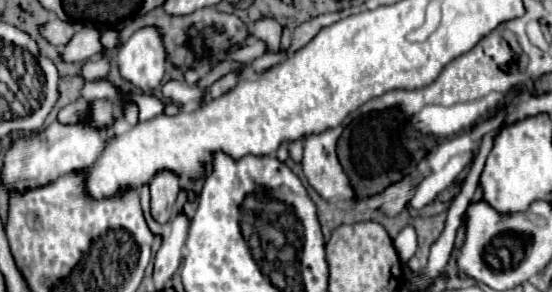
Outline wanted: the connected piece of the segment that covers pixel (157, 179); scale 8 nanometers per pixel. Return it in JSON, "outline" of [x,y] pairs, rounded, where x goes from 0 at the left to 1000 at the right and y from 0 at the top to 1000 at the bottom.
{"outline":[[[286,586],[286,599],[275,606],[272,709],[275,709],[275,743],[286,764],[297,771],[312,743],[322,654],[326,654],[326,606],[315,599],[312,586]]]}

